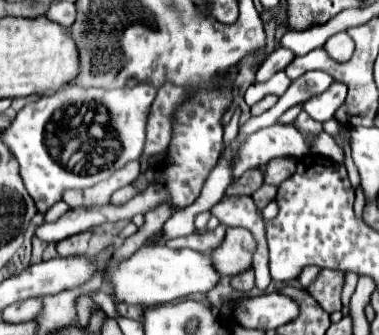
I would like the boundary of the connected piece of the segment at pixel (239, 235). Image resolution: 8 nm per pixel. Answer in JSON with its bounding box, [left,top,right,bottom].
[211,227,257,275]

